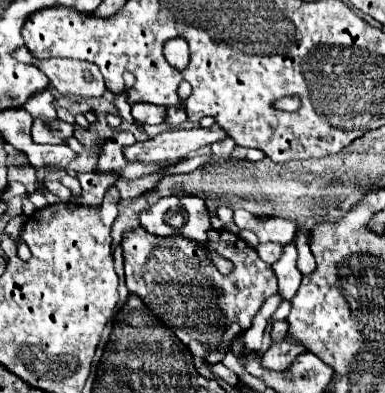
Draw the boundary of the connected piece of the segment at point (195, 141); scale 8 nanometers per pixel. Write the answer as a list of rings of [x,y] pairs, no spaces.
[[[217,125],[209,129],[201,129],[201,127],[199,129],[171,129],[153,139],[127,145],[123,147],[123,151],[129,161],[145,161],[145,163],[173,161],[179,157],[189,157],[191,151],[203,145],[221,141],[225,137],[227,137],[225,131],[221,131],[221,127]]]

